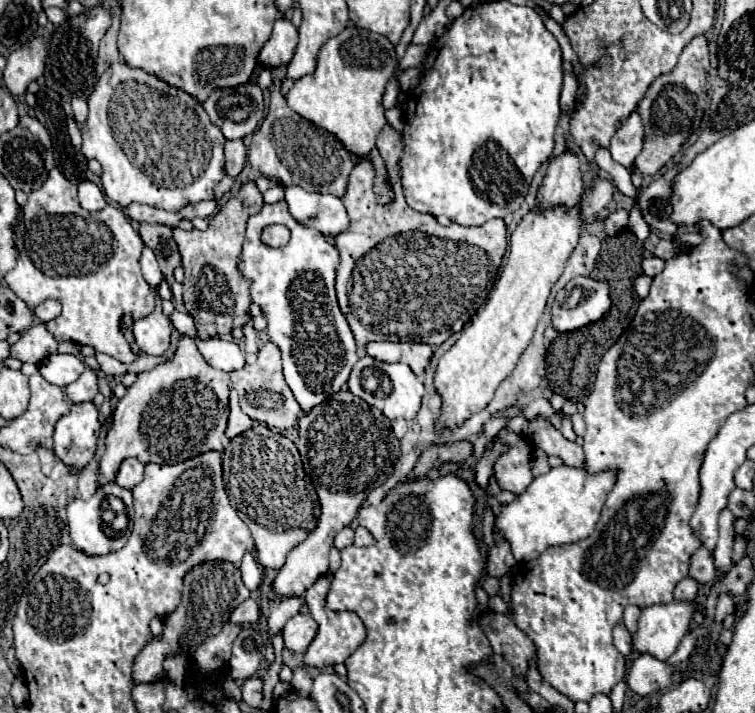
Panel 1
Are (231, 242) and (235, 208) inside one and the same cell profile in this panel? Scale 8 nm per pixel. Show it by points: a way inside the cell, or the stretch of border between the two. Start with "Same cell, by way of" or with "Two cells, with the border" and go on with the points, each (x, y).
Same cell, by way of (231, 225)

